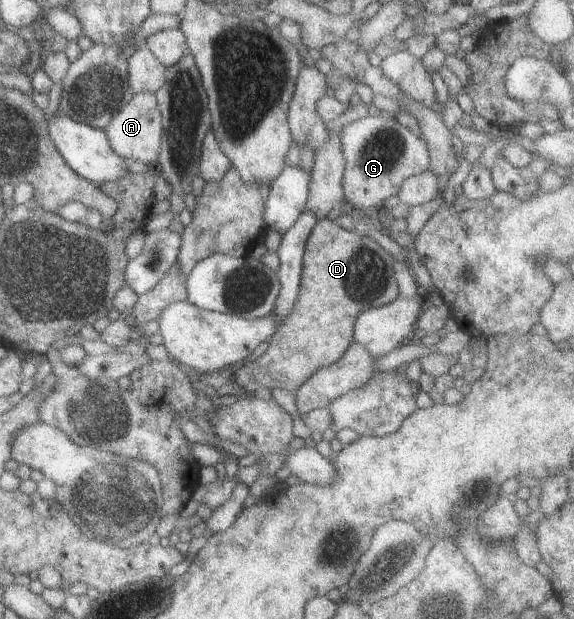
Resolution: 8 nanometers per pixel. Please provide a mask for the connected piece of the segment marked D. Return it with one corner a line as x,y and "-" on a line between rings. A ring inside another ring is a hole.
331,216
317,220
304,244
299,292
291,312
275,328
268,338
268,347
255,360
244,360
231,369
232,381
246,394
257,388
284,388
294,393
320,368
333,364
352,342
352,328
360,312
383,306
398,296
393,272
392,256
385,252
373,239
359,235
356,230
345,230
337,226

